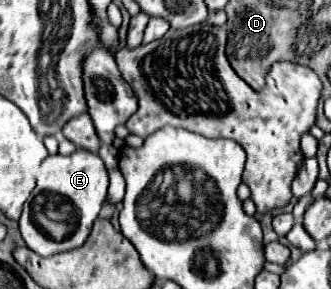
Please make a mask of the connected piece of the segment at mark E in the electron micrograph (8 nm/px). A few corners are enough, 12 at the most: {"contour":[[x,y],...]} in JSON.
{"contour":[[83,149],[49,155],[19,219],[43,257],[81,247],[107,199]]}

